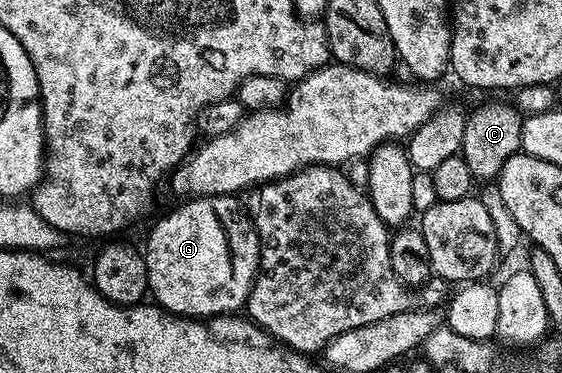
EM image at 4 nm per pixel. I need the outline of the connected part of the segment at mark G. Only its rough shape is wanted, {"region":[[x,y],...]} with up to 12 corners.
{"region":[[202,195],[149,231],[156,306],[214,319],[248,304],[258,246],[237,195]]}

